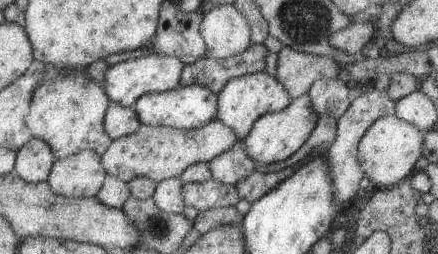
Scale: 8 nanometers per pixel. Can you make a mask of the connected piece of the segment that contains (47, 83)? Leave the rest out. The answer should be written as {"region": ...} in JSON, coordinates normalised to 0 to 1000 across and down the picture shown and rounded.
{"region":[[[164,268],[160,280],[137,280],[132,295],[100,299],[75,343],[66,441],[55,457],[55,484],[78,539],[107,563],[126,626],[174,610],[192,587],[205,587],[224,614],[233,610],[253,563],[237,516],[237,453],[249,402],[235,346],[196,295],[178,295]]]}

